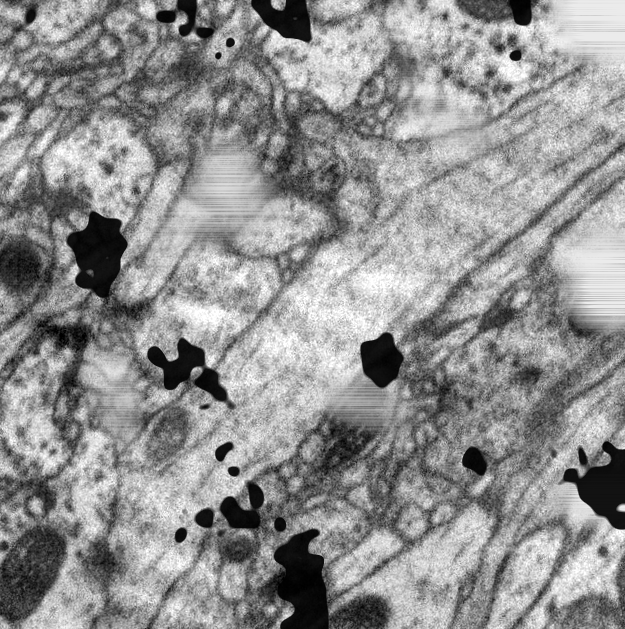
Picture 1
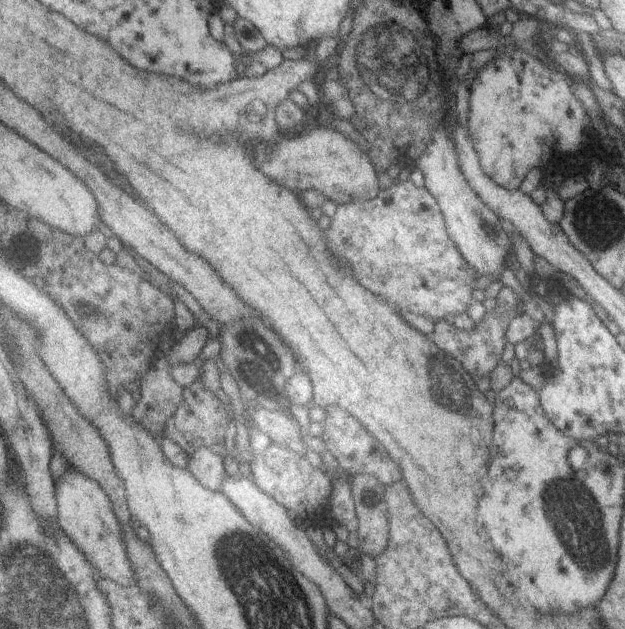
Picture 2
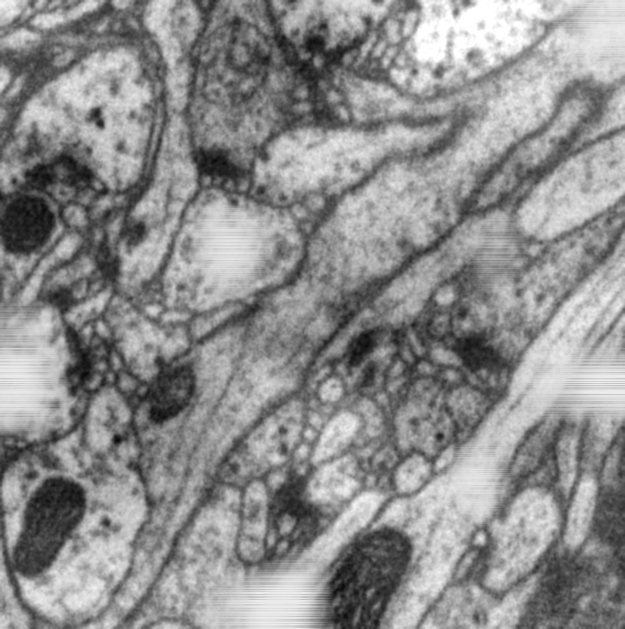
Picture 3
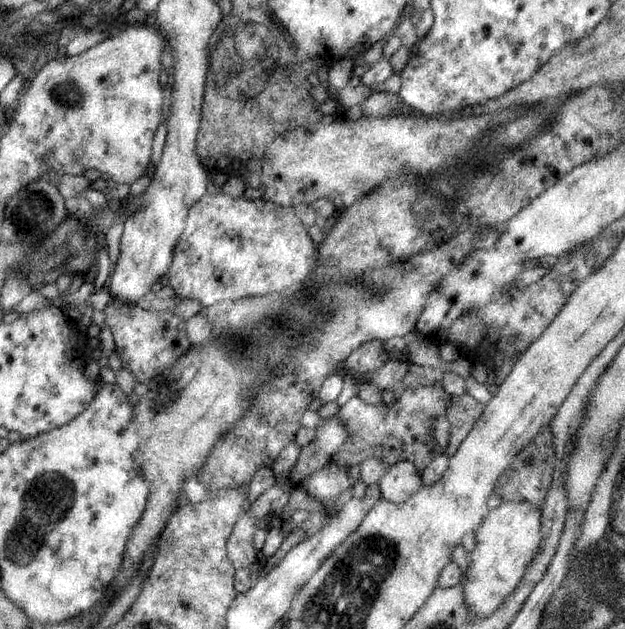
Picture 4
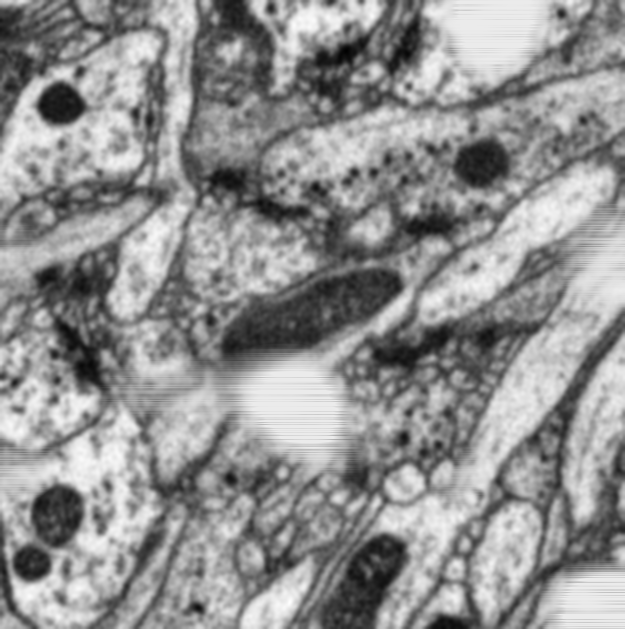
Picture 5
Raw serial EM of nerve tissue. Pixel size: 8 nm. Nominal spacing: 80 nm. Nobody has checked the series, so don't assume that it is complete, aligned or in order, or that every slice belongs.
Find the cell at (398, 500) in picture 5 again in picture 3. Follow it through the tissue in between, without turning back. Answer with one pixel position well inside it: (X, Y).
(417, 469)

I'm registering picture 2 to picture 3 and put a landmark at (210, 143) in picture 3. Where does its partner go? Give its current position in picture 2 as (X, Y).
(414, 143)

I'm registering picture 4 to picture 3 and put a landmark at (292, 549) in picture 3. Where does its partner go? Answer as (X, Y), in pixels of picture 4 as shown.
(282, 548)

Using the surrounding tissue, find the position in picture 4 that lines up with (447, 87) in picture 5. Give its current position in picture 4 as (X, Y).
(457, 93)

